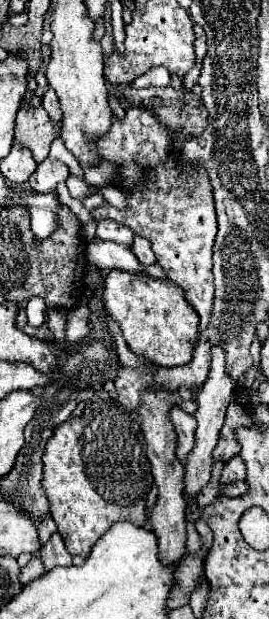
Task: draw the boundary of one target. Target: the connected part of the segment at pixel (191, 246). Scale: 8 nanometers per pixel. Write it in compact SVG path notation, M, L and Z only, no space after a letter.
M140 107L126 109L126 117L112 117L112 127L96 139L100 157L116 165L118 189L128 197L126 209L116 209L108 201L90 215L94 221L112 219L130 227L136 235L152 243L156 261L168 279L186 291L186 301L200 315L200 333L210 321L214 285L212 285L212 245L218 231L214 195L204 165L194 165L174 151L174 139L158 119Z

